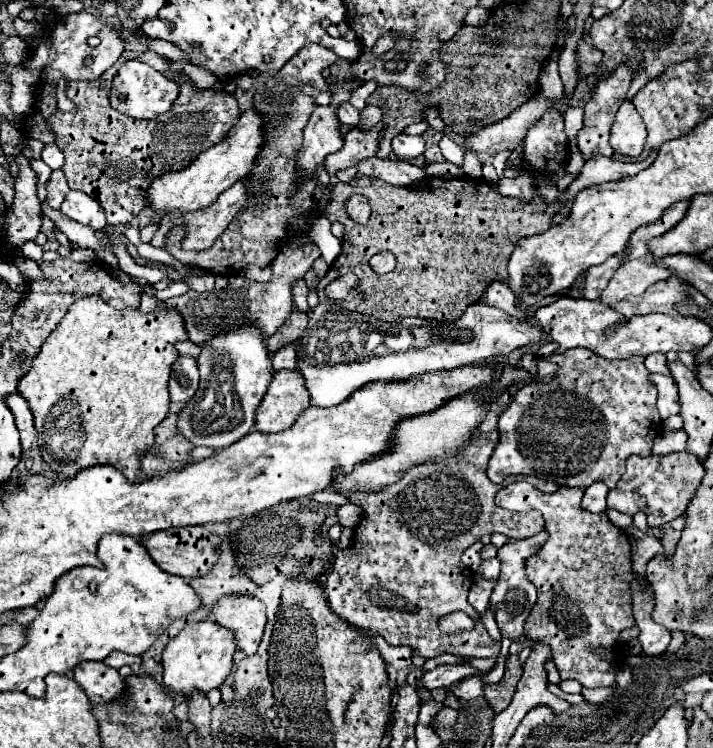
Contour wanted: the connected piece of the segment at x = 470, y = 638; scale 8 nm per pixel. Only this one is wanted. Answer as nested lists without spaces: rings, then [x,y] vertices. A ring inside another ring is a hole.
[[[488,411],[486,419],[480,423],[480,427],[476,429],[476,433],[470,437],[470,443],[468,443],[464,449],[460,449],[456,455],[452,455],[452,457],[448,457],[448,459],[436,459],[436,461],[432,459],[432,461],[422,463],[420,467],[412,467],[412,469],[408,469],[408,471],[400,477],[400,481],[396,481],[396,485],[388,485],[388,489],[380,489],[380,491],[356,491],[356,495],[352,493],[352,497],[348,497],[350,503],[362,507],[364,515],[362,515],[360,525],[356,525],[356,529],[354,529],[354,543],[352,543],[352,547],[350,547],[350,549],[338,549],[338,551],[336,551],[336,559],[334,559],[334,565],[332,565],[334,571],[326,577],[326,583],[324,583],[328,603],[330,603],[330,607],[332,607],[332,611],[334,611],[336,615],[340,615],[340,617],[346,619],[346,621],[352,621],[352,625],[358,625],[360,629],[370,629],[372,633],[378,633],[380,637],[384,637],[384,639],[386,639],[390,645],[394,645],[394,647],[396,647],[396,645],[410,645],[410,647],[414,649],[414,655],[422,655],[422,657],[426,659],[444,653],[472,658],[486,658],[499,655],[501,642],[496,642],[489,636],[481,620],[479,620],[480,613],[466,601],[468,589],[470,589],[470,585],[474,582],[474,572],[463,565],[461,561],[462,553],[464,553],[472,543],[480,541],[480,537],[486,535],[486,533],[502,533],[502,535],[506,535],[506,537],[510,537],[510,539],[528,539],[528,537],[540,533],[540,531],[544,529],[545,523],[539,511],[506,511],[506,509],[502,509],[502,507],[498,507],[498,505],[494,503],[494,495],[496,495],[502,487],[496,485],[496,483],[492,483],[492,481],[486,477],[486,465],[488,465],[488,459],[492,457],[494,447],[498,445],[498,439],[500,439],[500,435],[498,435],[498,413]],[[454,611],[464,611],[466,615],[470,615],[475,621],[475,627],[470,631],[454,633],[454,635],[442,633],[442,631],[438,629],[438,619],[440,619],[440,615],[450,615],[450,613],[454,613]]]

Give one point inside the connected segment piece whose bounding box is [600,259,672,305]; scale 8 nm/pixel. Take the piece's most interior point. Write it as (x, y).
(634, 277)

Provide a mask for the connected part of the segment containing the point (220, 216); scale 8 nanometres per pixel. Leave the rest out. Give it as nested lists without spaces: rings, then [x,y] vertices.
[[[246,175],[244,179],[236,181],[236,185],[232,185],[230,189],[226,189],[212,205],[204,207],[204,209],[196,209],[196,213],[166,213],[158,225],[158,231],[156,235],[152,237],[152,245],[154,247],[164,247],[164,239],[166,235],[170,233],[170,229],[176,225],[176,223],[186,223],[188,225],[188,231],[186,231],[186,237],[182,241],[182,249],[186,251],[202,251],[202,249],[210,249],[214,245],[214,241],[224,233],[224,229],[228,227],[228,223],[234,219],[234,215],[246,205],[248,201],[248,181],[252,181],[252,175]]]

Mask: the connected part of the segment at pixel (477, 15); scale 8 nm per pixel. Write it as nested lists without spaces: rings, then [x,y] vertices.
[[[474,7],[474,9],[468,11],[464,23],[466,23],[466,25],[472,25],[472,27],[480,27],[480,25],[486,25],[488,17],[490,17],[488,9],[484,9],[484,7]]]

